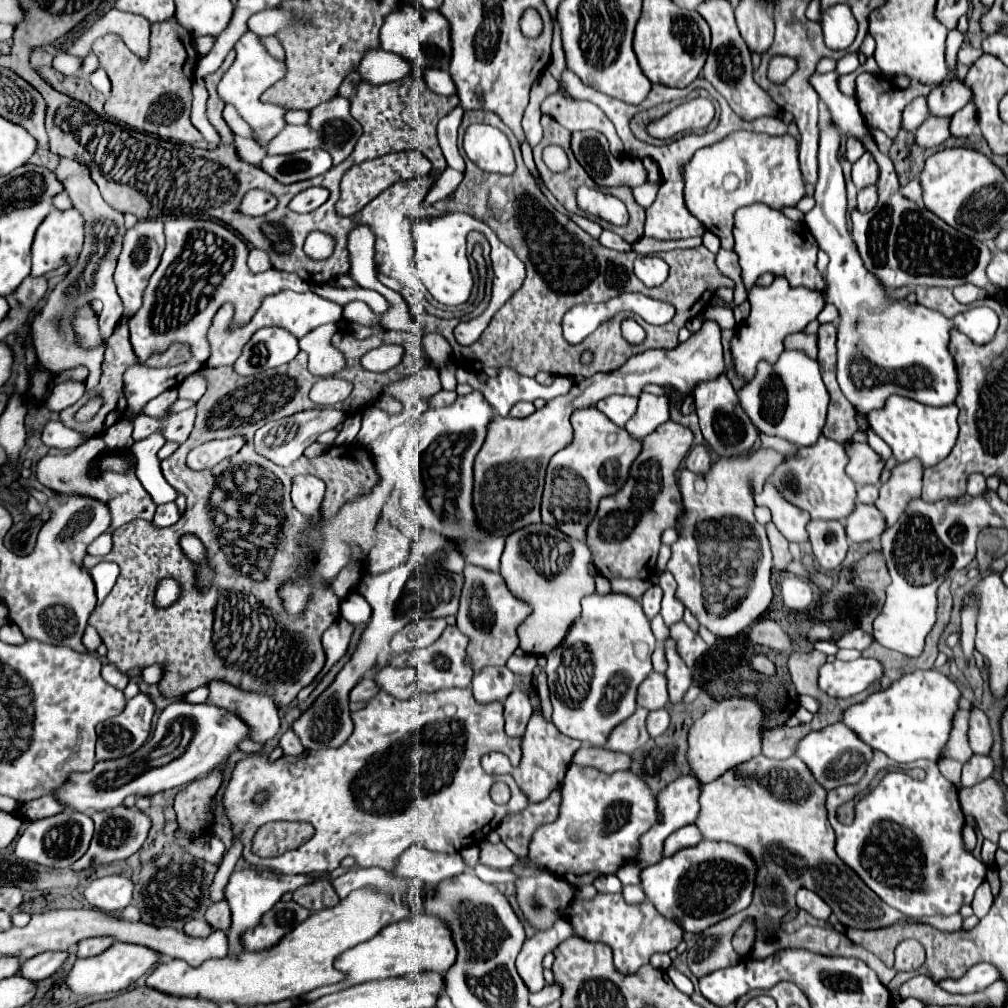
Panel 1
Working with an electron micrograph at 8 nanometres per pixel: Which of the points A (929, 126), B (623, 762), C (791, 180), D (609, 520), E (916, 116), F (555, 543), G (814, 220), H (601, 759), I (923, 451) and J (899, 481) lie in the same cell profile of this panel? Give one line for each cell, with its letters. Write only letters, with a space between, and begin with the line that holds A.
A
B H
C
D
E
F
G
I
J

